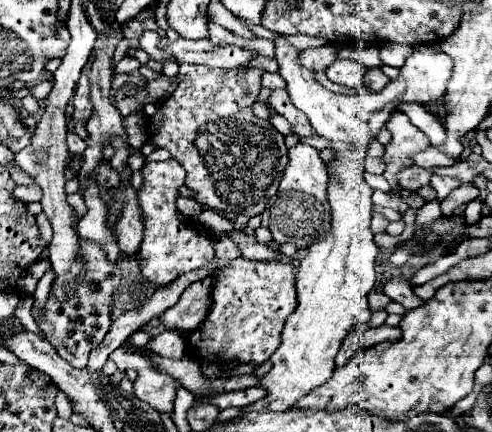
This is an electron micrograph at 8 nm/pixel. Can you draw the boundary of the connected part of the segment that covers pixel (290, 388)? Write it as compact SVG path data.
M278 35L274 39L274 49L276 49L276 61L280 67L278 73L286 81L286 89L288 89L292 103L308 115L310 125L314 127L316 135L322 135L322 137L332 141L332 151L336 153L336 161L326 165L328 175L330 175L328 203L332 209L332 229L328 231L328 235L324 235L324 239L312 243L312 247L308 247L308 255L300 259L298 275L296 275L298 307L288 317L288 323L282 329L280 347L270 357L270 363L272 363L270 373L260 377L258 387L262 387L266 391L266 397L252 403L250 407L246 407L248 411L288 411L294 407L294 403L302 395L310 393L312 389L320 387L322 383L328 383L328 379L332 377L332 373L336 369L334 357L342 345L342 339L346 337L350 327L360 325L360 323L368 323L370 309L368 309L366 295L374 289L374 283L376 283L376 271L374 269L376 269L376 255L378 255L378 247L374 245L372 231L370 231L370 217L372 217L370 195L372 195L372 189L364 181L364 155L366 155L368 141L372 137L376 137L376 133L384 127L390 111L396 109L394 101L414 101L420 105L434 101L444 93L448 77L452 77L452 59L446 53L438 53L434 47L422 45L422 47L414 49L416 53L406 59L404 67L400 69L400 77L390 81L384 91L380 91L376 95L340 95L340 93L328 91L326 87L322 87L316 81L316 73L306 69L300 63L300 59L298 59L300 51L296 47L292 47L282 35Z

